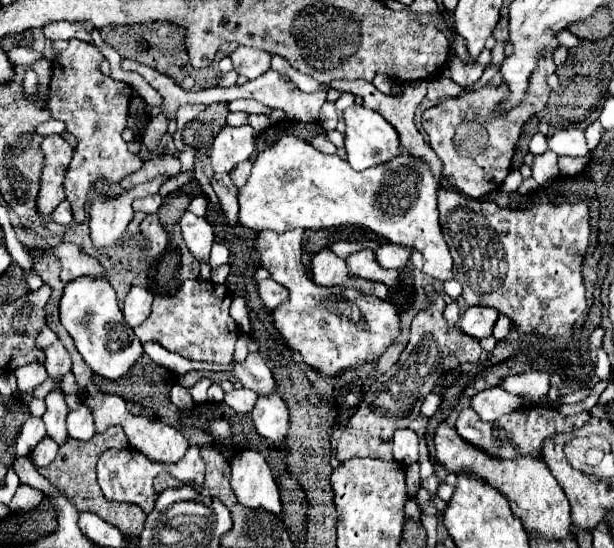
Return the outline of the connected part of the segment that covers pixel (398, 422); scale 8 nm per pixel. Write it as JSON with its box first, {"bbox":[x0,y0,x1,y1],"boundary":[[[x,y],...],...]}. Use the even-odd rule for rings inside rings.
{"bbox":[337,286,481,462],"boundary":[[[427,286],[427,296],[433,300],[433,304],[425,310],[421,310],[413,324],[411,324],[411,336],[401,352],[397,364],[385,372],[381,378],[383,382],[377,382],[371,386],[371,390],[365,394],[361,406],[349,420],[347,428],[343,430],[339,442],[337,442],[337,458],[339,462],[345,462],[349,458],[381,458],[381,460],[393,460],[391,454],[391,440],[393,432],[397,428],[407,428],[415,418],[421,416],[419,408],[423,398],[435,388],[435,384],[441,380],[445,372],[455,370],[459,364],[465,362],[477,362],[481,356],[481,346],[477,340],[471,340],[471,336],[463,336],[457,328],[449,328],[443,318],[445,302],[431,286]]]}

